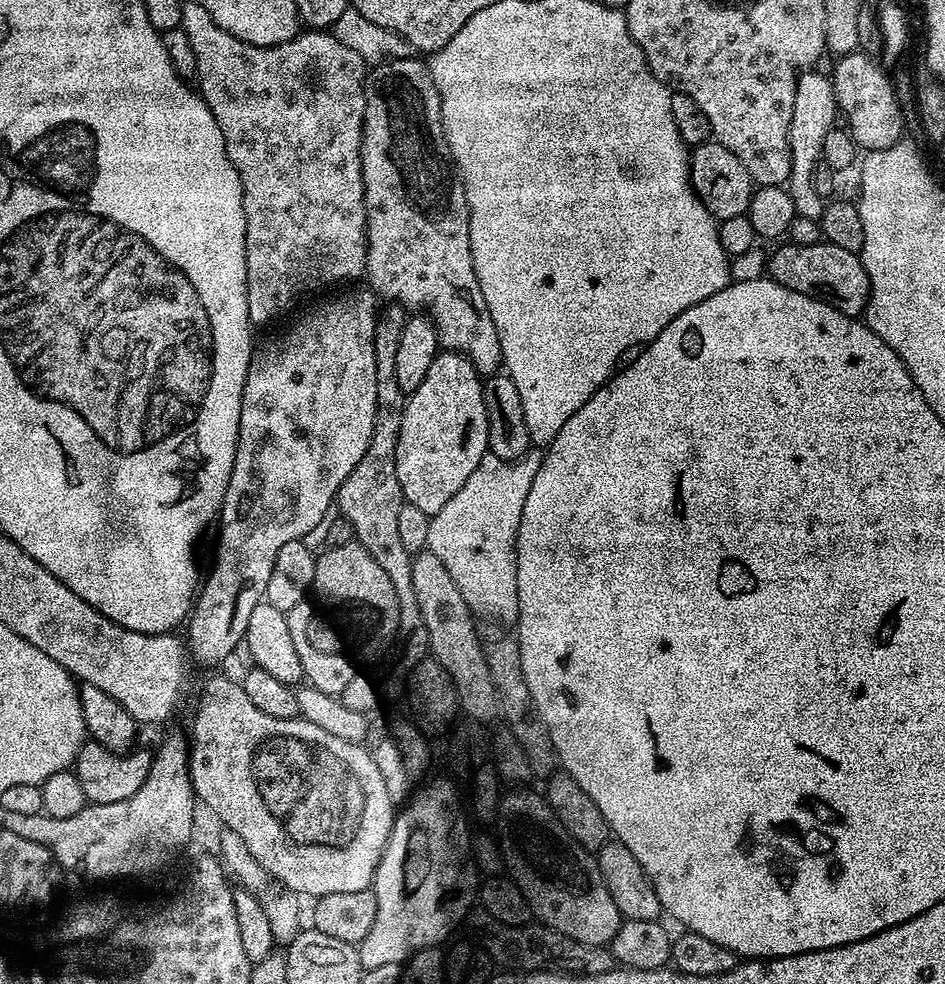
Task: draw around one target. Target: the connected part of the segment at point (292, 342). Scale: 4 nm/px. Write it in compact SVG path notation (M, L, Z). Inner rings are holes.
M361 286L353 292L344 292L341 296L332 296L329 300L321 302L317 308L312 308L309 312L304 312L285 332L277 334L273 340L268 340L264 345L257 347L252 353L252 361L248 367L246 374L246 382L244 383L244 393L242 394L242 414L240 415L240 429L238 430L238 442L236 443L236 457L234 458L234 466L230 474L230 482L226 486L226 494L224 500L220 504L218 513L218 525L220 524L220 533L216 536L216 557L212 560L212 569L206 572L202 580L202 587L199 589L198 595L192 605L190 615L186 620L186 629L188 628L188 636L186 635L186 647L190 653L191 659L196 660L200 664L220 664L232 651L237 647L241 647L244 635L246 634L246 626L250 622L250 613L253 612L254 606L258 606L264 600L264 591L266 590L266 582L270 582L270 570L274 570L274 558L278 558L278 550L282 550L282 546L286 546L286 542L294 542L295 540L303 540L304 535L310 530L314 530L314 526L318 526L318 522L322 522L322 518L326 518L326 510L334 507L336 495L342 486L342 482L346 482L346 478L350 478L350 470L354 470L354 466L358 466L358 461L362 459L362 454L366 454L366 446L370 446L370 434L374 430L374 414L376 413L376 403L378 402L378 366L374 366L374 326L378 315L378 297L371 288Z

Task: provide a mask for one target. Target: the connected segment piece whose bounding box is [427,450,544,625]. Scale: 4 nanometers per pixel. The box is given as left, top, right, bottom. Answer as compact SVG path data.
M529 450L519 460L503 460L491 454L484 456L474 474L466 478L462 490L430 518L427 551L438 554L442 566L446 566L450 578L454 578L454 586L458 586L462 598L466 598L468 607L477 617L485 616L500 624L515 625L519 621L516 539L522 522L522 506L526 506L526 494L530 494L530 485L534 483L534 474L538 474L538 466L542 466L543 457L544 452L540 450Z

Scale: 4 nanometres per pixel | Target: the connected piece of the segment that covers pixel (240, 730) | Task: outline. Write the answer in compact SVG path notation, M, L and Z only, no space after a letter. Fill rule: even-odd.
M212 676L201 686L200 693L196 696L196 709L192 712L188 765L197 801L202 802L203 807L205 804L224 823L223 827L227 831L238 834L238 838L246 842L246 850L250 850L250 854L254 854L254 858L272 875L273 880L283 885L287 891L304 898L319 898L326 894L351 894L354 890L371 889L372 880L376 877L376 867L390 838L394 805L390 794L386 792L382 774L375 765L371 751L364 744L342 742L342 738L326 734L322 726L314 726L314 722L306 722L303 718L283 720L263 713L251 704L240 682L227 680L224 676Z

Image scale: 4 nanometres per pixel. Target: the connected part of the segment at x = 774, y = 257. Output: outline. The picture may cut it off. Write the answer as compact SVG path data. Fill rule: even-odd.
M784 242L776 247L780 246L781 248L771 249L770 255L767 257L766 272L774 282L778 282L798 294L806 294L810 298L826 302L847 316L860 318L865 315L870 289L868 287L868 275L864 269L864 262L857 253L850 250L842 250L842 246L834 246L827 242L821 242L814 246L798 246L791 242Z

